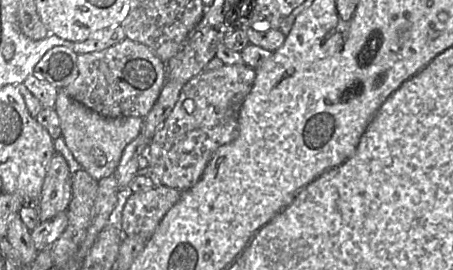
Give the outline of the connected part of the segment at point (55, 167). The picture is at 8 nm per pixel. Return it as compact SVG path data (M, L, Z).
M55 151L47 168L41 195L35 203L40 222L66 211L72 196L71 175L65 158Z

